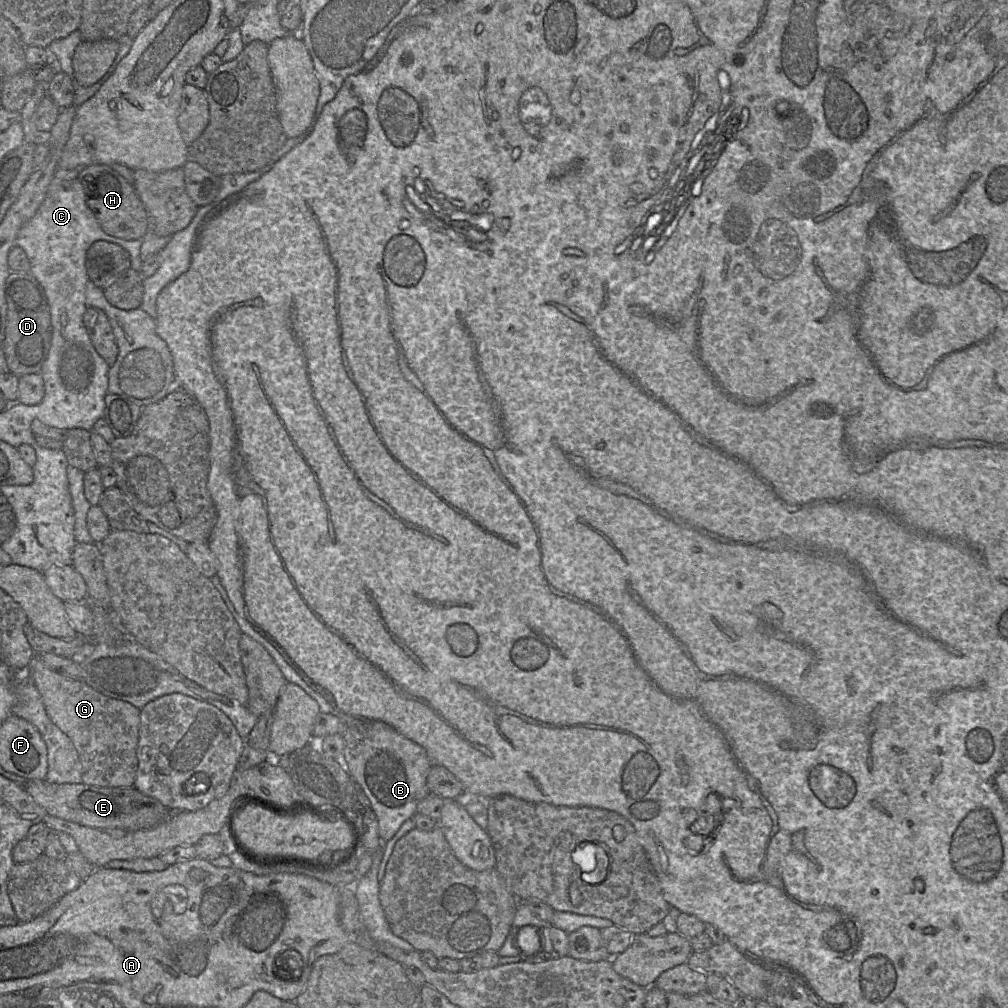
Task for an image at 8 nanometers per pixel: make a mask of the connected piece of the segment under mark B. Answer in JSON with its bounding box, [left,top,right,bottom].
[342,714,431,841]

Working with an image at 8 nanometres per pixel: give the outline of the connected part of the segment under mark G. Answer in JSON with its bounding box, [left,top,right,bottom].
[26,655,141,787]

